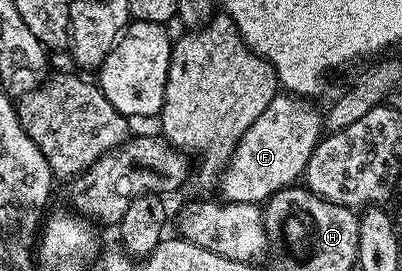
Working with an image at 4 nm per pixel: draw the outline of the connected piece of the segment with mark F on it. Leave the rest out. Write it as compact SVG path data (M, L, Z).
M276 94L273 102L265 106L261 118L257 118L257 122L253 122L253 126L249 126L249 130L245 130L245 134L237 142L231 161L218 177L217 185L219 184L219 192L223 195L220 197L224 201L262 205L270 196L283 188L292 187L302 177L313 150L325 132L324 113L318 112L311 103L310 99L294 94Z

